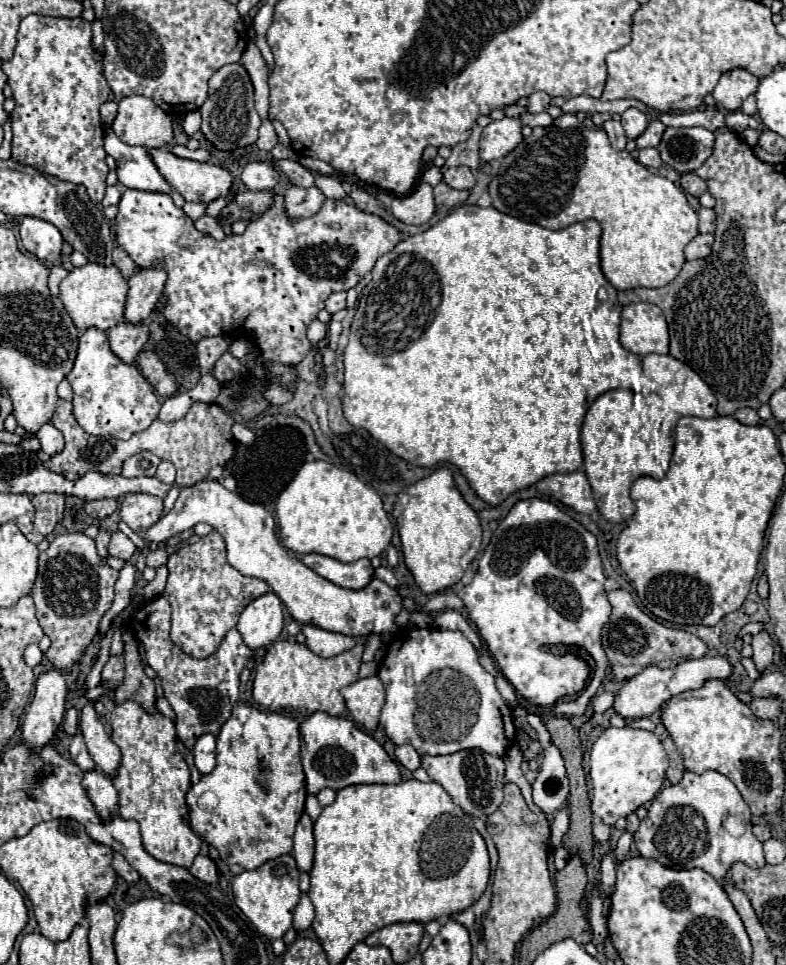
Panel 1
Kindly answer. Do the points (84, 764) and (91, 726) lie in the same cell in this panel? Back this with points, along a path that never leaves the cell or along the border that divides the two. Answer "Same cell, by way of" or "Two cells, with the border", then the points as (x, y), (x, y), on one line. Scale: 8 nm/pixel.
Two cells, with the border (80, 731), (84, 735), (88, 753), (90, 753), (90, 757), (94, 760), (95, 768)

